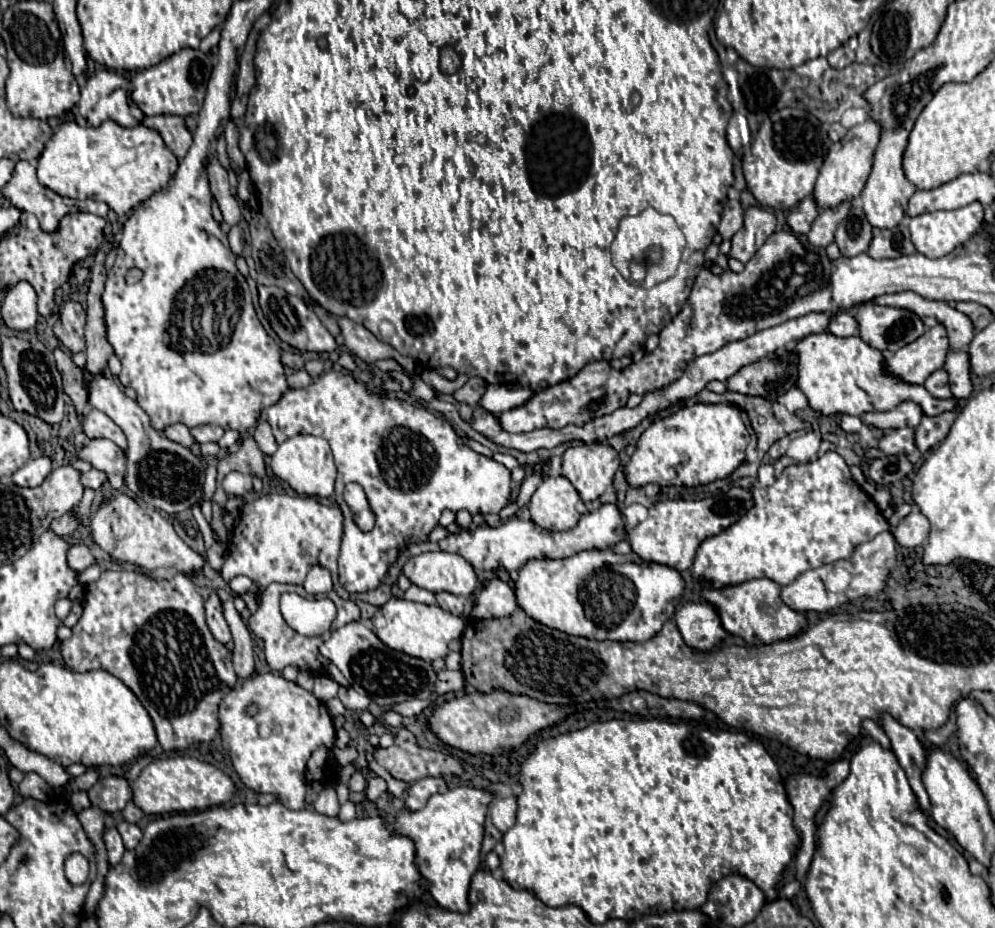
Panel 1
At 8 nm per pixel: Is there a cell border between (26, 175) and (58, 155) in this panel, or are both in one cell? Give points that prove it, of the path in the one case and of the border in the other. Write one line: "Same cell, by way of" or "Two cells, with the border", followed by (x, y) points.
Two cells, with the border (35, 162), (37, 178), (42, 187), (51, 189), (59, 194), (59, 196), (79, 201), (91, 199), (105, 202), (111, 210)

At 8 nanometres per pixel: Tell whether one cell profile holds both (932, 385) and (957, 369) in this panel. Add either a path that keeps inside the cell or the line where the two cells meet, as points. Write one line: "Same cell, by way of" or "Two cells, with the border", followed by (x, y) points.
Two cells, with the border (942, 369), (947, 371), (952, 397)

